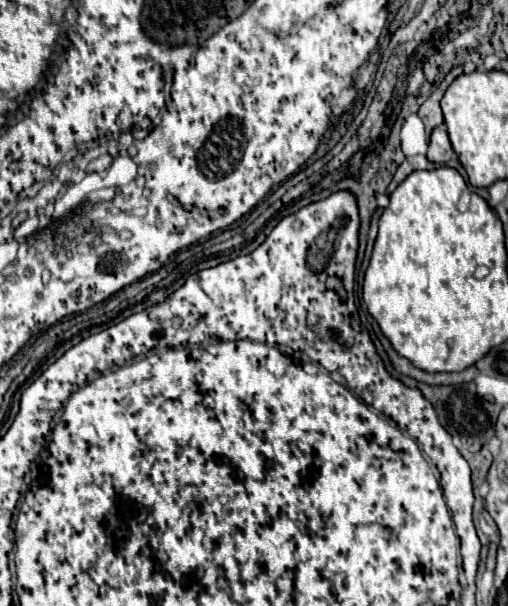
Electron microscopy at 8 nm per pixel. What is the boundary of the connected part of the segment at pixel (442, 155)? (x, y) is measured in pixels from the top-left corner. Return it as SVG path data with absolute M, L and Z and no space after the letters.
M446 126L434 128L434 132L430 136L430 146L428 146L426 158L434 164L446 164L452 156L454 156L454 150L452 150L452 144L448 140Z

